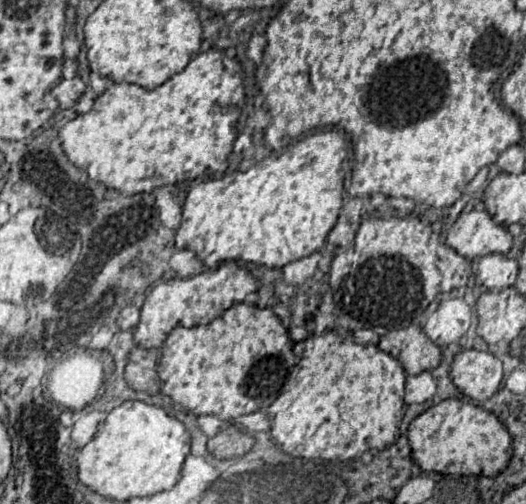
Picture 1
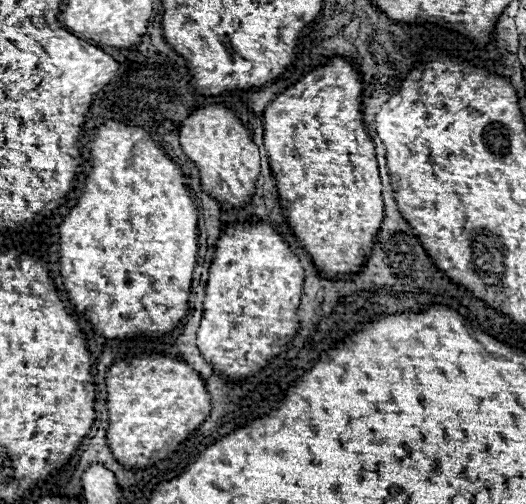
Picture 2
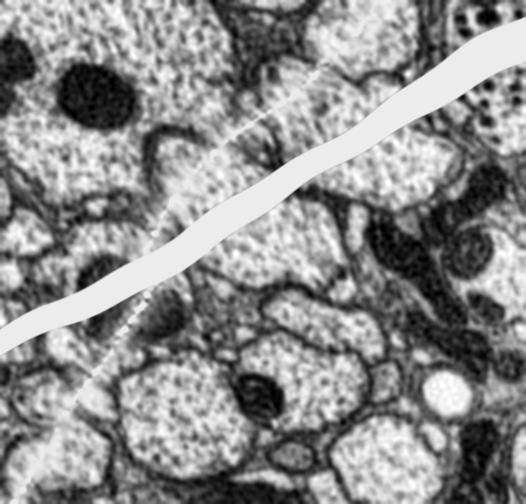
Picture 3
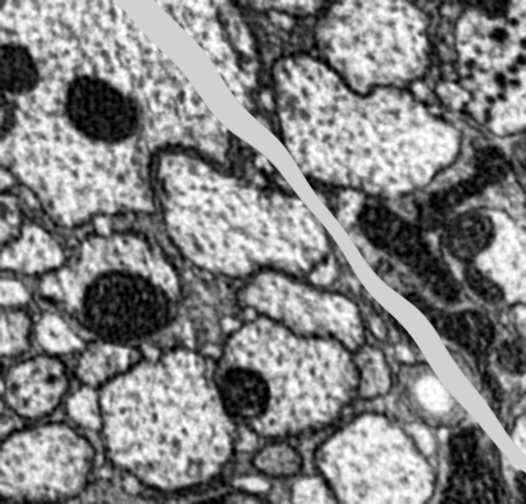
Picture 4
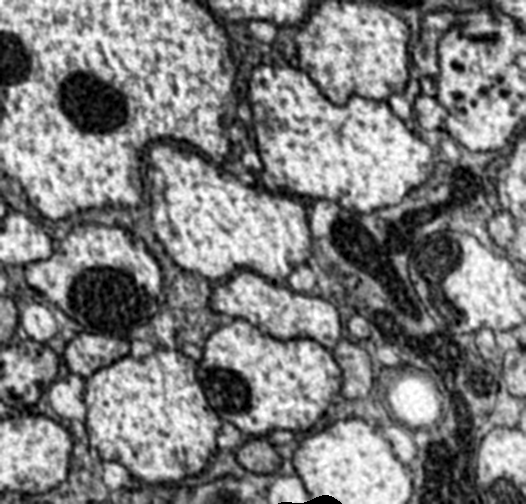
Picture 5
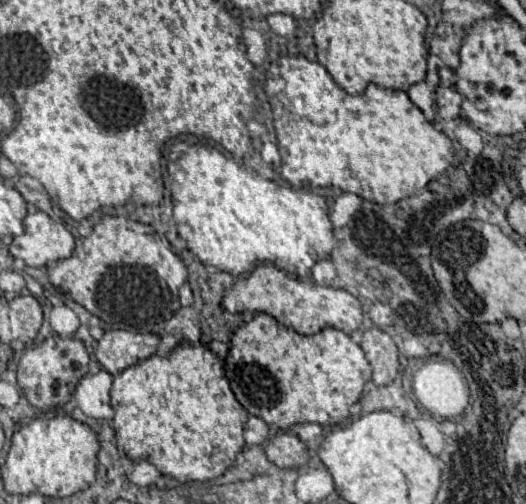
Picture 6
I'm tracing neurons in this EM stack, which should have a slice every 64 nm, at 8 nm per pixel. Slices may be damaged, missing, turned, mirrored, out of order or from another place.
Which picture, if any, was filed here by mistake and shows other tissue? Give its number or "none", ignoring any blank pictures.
2

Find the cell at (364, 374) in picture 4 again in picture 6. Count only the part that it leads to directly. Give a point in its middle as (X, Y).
(382, 351)

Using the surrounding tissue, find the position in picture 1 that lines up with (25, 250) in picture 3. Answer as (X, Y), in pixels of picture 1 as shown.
(473, 248)

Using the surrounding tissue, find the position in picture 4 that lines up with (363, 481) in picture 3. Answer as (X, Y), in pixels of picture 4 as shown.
(353, 486)

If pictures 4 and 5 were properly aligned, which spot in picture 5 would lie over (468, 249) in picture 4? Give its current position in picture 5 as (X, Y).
(435, 270)

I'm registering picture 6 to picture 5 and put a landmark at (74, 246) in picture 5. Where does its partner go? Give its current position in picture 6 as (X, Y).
(96, 246)

